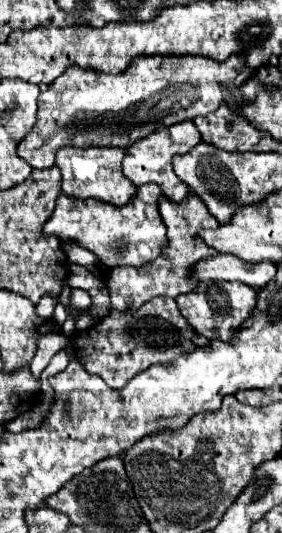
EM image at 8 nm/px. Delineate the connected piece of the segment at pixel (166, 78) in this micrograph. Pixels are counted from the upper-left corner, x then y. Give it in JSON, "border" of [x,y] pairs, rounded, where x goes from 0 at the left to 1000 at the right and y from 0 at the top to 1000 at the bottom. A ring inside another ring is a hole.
{"border":[[[507,103],[500,111],[472,111],[457,126],[429,141],[351,137],[316,126],[259,122],[245,133],[195,148],[160,171],[145,171],[131,186],[131,227],[117,242],[82,257],[60,276],[60,291],[110,310],[117,317],[167,317],[195,306],[202,280],[230,272],[259,276],[465,276],[486,261],[557,246],[564,238],[599,238],[642,231],[656,223],[684,223],[706,216],[734,216],[770,208],[798,193],[798,171],[840,159],[862,159],[897,137],[897,126],[869,118],[869,103],[819,103],[798,114],[727,111],[699,103]]]}

